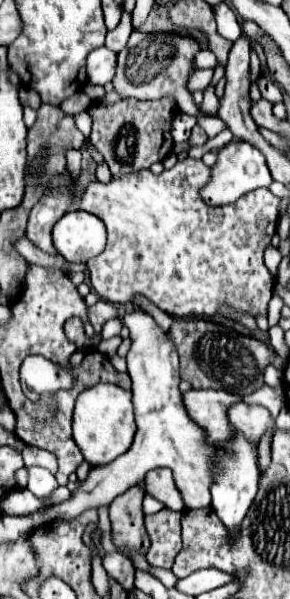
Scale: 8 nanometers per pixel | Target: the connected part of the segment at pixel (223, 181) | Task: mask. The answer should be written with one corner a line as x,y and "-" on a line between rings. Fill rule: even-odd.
232,139
226,147
218,151
218,159
212,167
210,181
200,189
200,199
210,207
222,207
222,205
230,205
238,201
240,195
246,195
248,191
256,187
268,187
270,183
272,183
272,177
262,153
254,149
250,143

